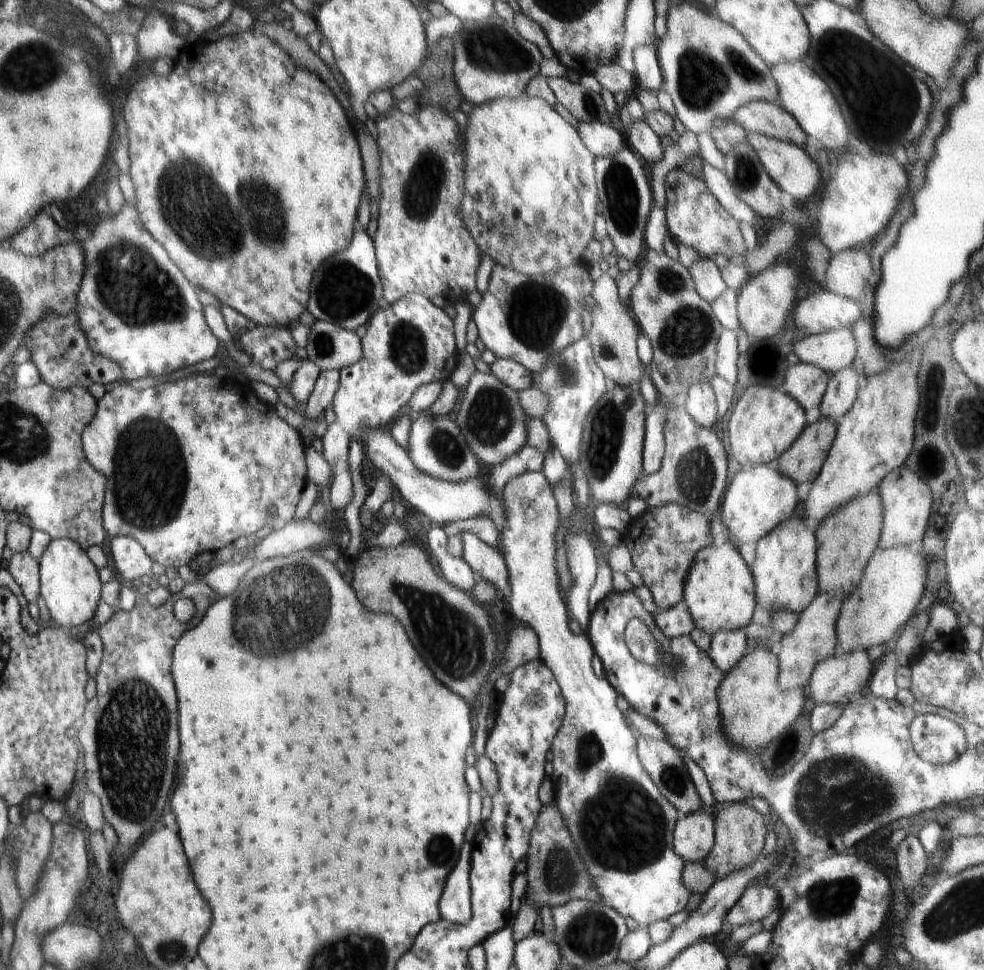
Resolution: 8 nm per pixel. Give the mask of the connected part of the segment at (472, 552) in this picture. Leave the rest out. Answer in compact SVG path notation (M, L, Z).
M468 531L461 533L464 540L464 560L476 576L498 586L500 590L509 586L508 569L502 552Z

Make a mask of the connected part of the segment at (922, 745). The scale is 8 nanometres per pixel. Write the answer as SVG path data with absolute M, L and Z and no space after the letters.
M934 713L917 716L909 735L916 754L929 763L950 764L967 747L964 731L953 720Z

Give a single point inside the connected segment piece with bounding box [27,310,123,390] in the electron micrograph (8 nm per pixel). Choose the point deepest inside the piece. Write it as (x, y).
(60, 350)

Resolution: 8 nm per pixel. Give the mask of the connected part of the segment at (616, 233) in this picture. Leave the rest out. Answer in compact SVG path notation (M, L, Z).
M630 148L620 149L612 158L595 158L595 184L598 193L598 214L602 214L615 253L632 263L645 254L645 228L654 205L650 176L646 162Z

